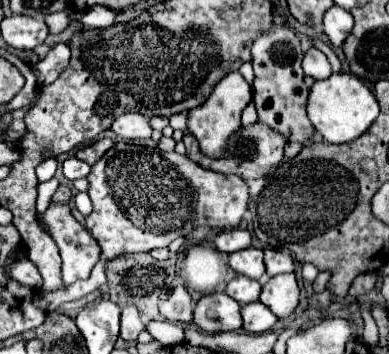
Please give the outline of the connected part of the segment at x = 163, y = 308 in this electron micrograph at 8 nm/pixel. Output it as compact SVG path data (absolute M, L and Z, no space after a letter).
M176 286L172 294L160 302L160 314L170 322L190 324L193 321L194 303L184 286Z

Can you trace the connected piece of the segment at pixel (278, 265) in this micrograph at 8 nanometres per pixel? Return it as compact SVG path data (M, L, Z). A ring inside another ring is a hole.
M264 248L264 264L266 264L266 276L278 276L278 274L286 274L286 272L294 272L292 266L292 256L276 250L276 248Z

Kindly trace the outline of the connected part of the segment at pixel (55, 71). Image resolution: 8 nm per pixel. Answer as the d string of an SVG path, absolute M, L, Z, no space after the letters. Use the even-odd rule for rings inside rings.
M56 44L56 46L46 54L46 58L40 60L40 62L32 68L32 72L34 72L36 80L38 80L38 84L40 84L40 86L52 84L52 82L64 72L64 68L68 66L68 60L70 60L70 48L68 48L68 44Z

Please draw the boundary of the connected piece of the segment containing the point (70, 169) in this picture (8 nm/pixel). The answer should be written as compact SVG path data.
M70 156L64 160L64 176L68 180L78 180L78 178L86 178L90 172L90 166L82 160L78 160L76 156Z

